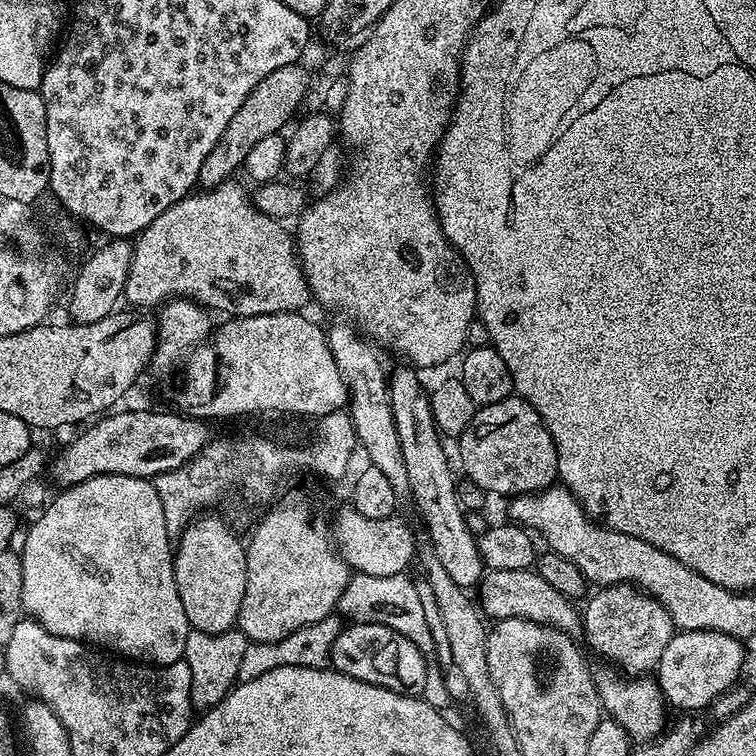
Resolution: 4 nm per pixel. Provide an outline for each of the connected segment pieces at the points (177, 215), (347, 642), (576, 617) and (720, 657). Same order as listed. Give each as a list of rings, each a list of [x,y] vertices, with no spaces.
[[[230,179],[217,186],[217,188],[200,190],[195,194],[184,196],[174,206],[170,206],[162,214],[158,214],[158,218],[154,218],[154,222],[150,222],[150,226],[146,226],[143,232],[135,237],[132,261],[130,262],[128,277],[125,280],[123,291],[123,299],[125,301],[129,300],[133,304],[129,304],[133,309],[148,310],[144,308],[152,307],[155,309],[157,306],[177,298],[191,300],[208,310],[217,308],[218,311],[225,312],[225,317],[228,318],[257,316],[258,314],[278,314],[279,312],[300,312],[303,309],[303,304],[310,300],[310,293],[308,291],[308,279],[304,276],[304,269],[296,251],[293,233],[289,229],[287,232],[283,228],[285,225],[281,221],[262,214],[262,210],[254,203],[253,197],[251,200],[248,197],[247,190],[236,183],[235,179]]]
[[[352,622],[349,625],[349,628],[348,625],[341,627],[338,638],[334,638],[334,646],[330,650],[331,667],[350,678],[394,690],[394,694],[423,697],[428,661],[410,638],[381,624]]]
[[[532,568],[526,570],[498,570],[489,571],[478,585],[480,592],[479,607],[483,615],[493,621],[505,620],[506,618],[522,618],[530,622],[545,624],[558,631],[566,633],[567,636],[576,638],[581,635],[581,613],[577,605],[567,600],[554,586],[546,582]]]
[[[706,630],[677,631],[663,651],[654,669],[654,679],[669,709],[681,708],[681,713],[696,714],[699,708],[711,709],[719,696],[737,687],[744,668],[746,644],[741,637],[707,632]]]

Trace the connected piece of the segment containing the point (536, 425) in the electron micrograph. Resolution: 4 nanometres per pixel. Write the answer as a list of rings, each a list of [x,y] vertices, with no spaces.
[[[513,394],[497,404],[477,407],[473,420],[458,437],[458,443],[463,475],[482,486],[488,494],[497,492],[503,498],[527,496],[533,492],[543,492],[557,483],[558,450],[554,446],[554,438],[550,438],[550,430],[546,430],[538,410],[534,410],[534,406],[530,406],[530,402],[521,396]]]

